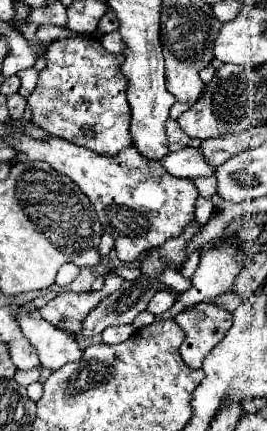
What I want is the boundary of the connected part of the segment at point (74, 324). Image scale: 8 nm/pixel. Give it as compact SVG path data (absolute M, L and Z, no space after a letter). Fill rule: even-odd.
M113 273L105 275L105 285L101 291L87 291L87 293L59 293L53 301L49 301L45 307L39 309L39 313L49 321L59 325L65 319L63 329L81 333L85 317L113 291L121 287L121 279Z

